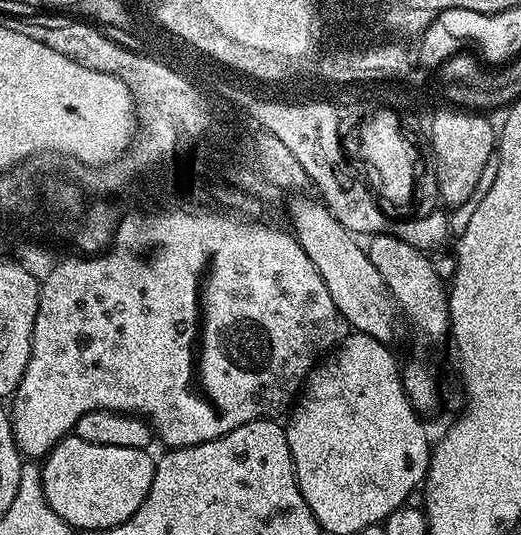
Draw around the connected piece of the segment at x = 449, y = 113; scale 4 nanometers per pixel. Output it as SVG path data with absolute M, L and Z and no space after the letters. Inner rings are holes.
M449 106L443 108L442 112L434 114L429 124L429 144L433 147L433 164L437 167L437 192L449 204L468 205L475 197L483 166L494 159L499 136L488 115L454 110Z

